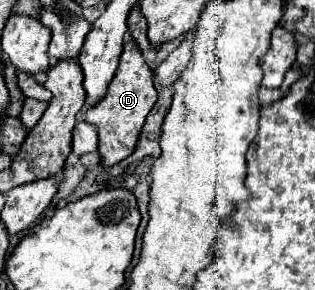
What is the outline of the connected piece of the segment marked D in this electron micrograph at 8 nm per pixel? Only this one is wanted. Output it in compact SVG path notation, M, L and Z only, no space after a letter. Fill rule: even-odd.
M128 41L128 43L124 43L124 51L120 55L120 65L118 65L112 81L108 83L106 95L96 105L82 111L82 119L98 129L98 151L102 155L102 165L112 167L114 163L126 159L126 155L130 155L130 151L134 151L134 143L138 141L144 119L150 113L150 109L154 107L156 97L158 97L152 77L154 77L154 73L148 67L148 63L144 61L142 53L138 51L138 45Z

